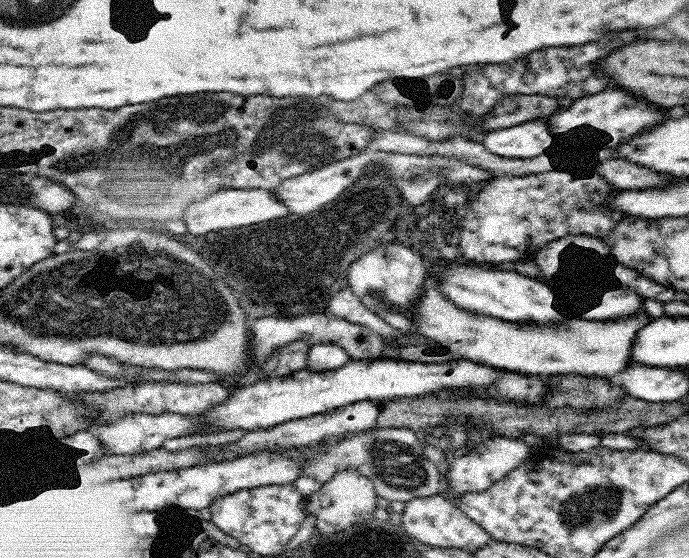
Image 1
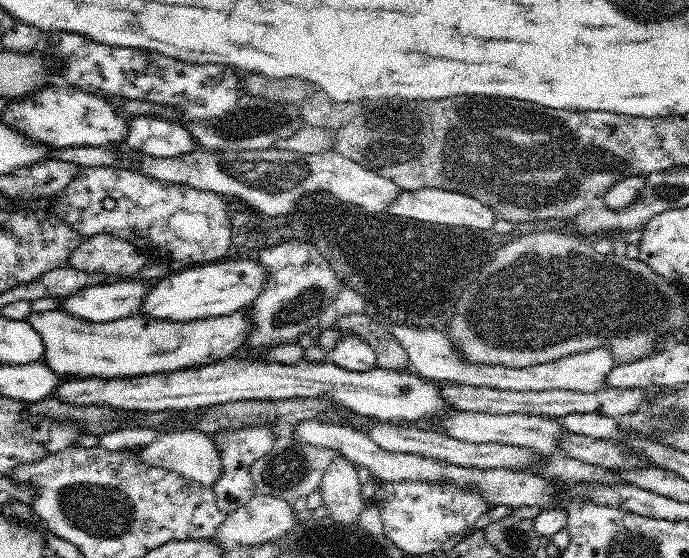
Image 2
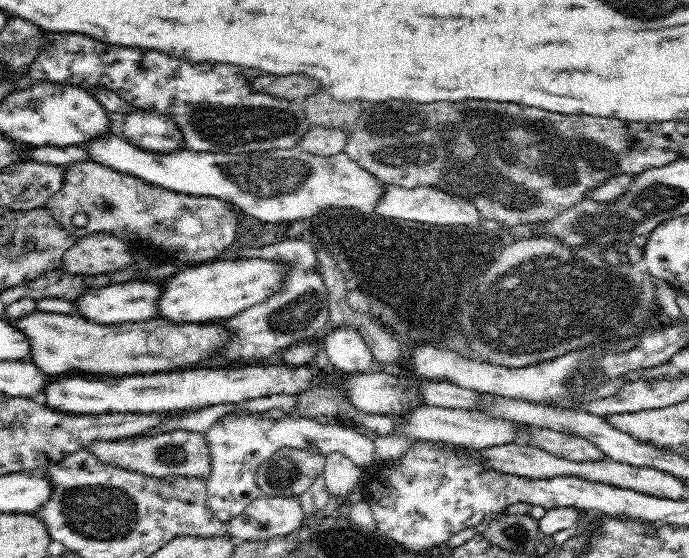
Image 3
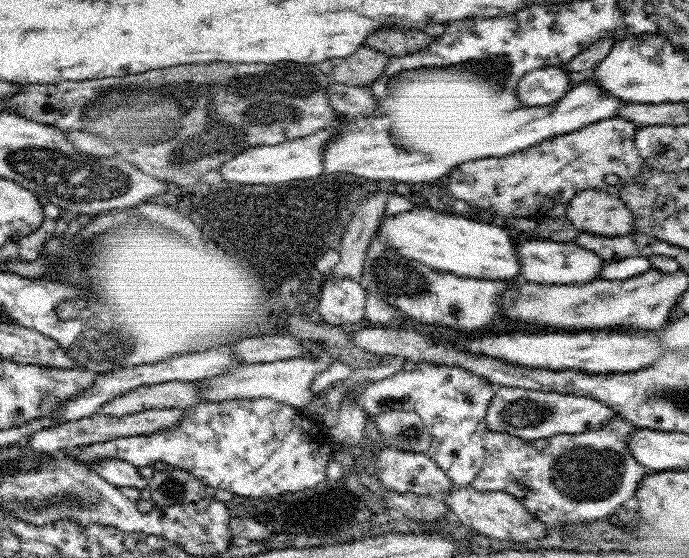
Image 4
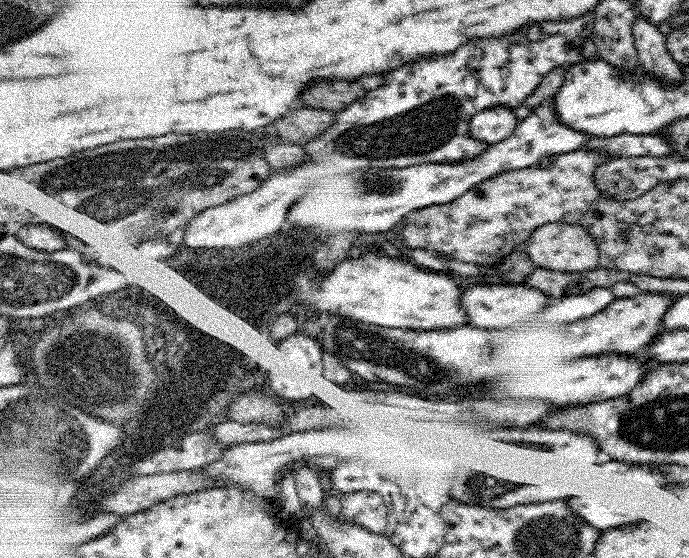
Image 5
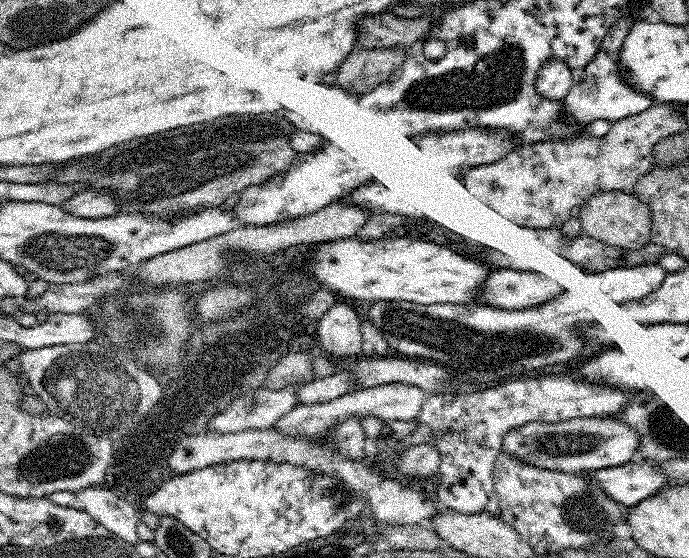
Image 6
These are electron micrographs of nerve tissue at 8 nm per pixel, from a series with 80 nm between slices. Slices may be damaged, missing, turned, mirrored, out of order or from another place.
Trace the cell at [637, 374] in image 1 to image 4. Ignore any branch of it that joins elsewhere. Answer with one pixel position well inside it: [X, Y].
[688, 331]

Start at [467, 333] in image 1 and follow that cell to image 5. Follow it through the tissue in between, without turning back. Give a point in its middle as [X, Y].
[632, 323]

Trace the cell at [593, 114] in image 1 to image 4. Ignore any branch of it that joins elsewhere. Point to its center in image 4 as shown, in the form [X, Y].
[641, 70]

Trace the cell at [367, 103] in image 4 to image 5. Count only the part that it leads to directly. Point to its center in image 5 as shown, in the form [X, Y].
[285, 155]

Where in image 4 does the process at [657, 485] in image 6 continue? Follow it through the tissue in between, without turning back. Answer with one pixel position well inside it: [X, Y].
[658, 451]

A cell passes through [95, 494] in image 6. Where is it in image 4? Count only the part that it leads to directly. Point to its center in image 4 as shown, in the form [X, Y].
[120, 473]

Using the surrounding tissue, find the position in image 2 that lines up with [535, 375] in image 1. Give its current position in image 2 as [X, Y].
[153, 375]

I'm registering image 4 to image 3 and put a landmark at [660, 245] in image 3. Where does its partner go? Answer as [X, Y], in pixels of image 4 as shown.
[29, 202]

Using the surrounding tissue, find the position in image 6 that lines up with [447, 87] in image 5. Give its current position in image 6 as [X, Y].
[509, 38]

